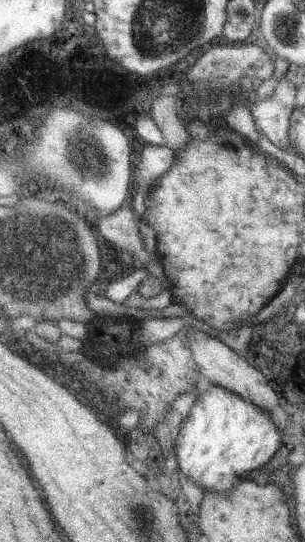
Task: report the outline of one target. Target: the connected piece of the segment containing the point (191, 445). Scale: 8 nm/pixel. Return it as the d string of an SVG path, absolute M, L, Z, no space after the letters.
M211 384L206 392L197 395L187 410L178 437L173 440L177 467L201 489L226 494L242 480L244 473L272 459L282 435L278 435L269 413L222 386Z

